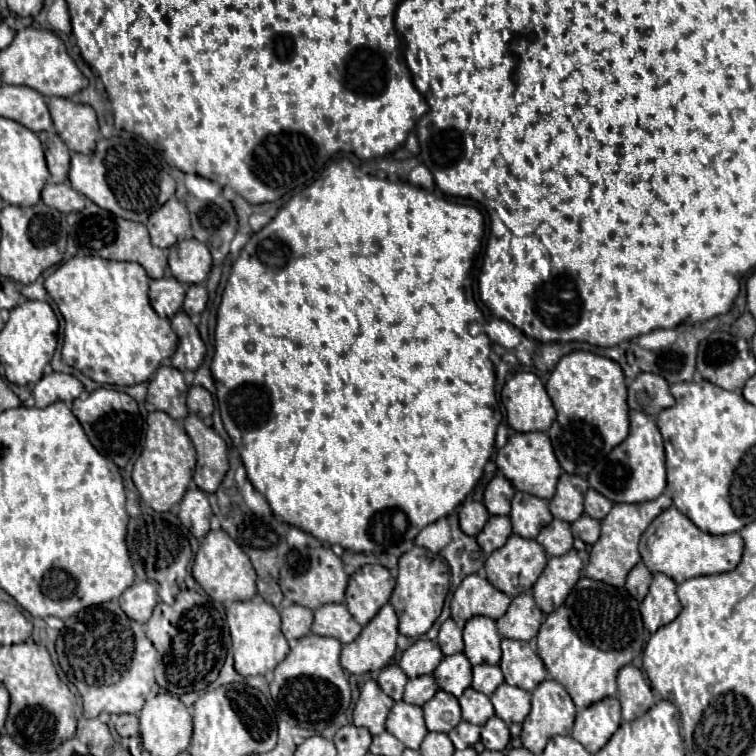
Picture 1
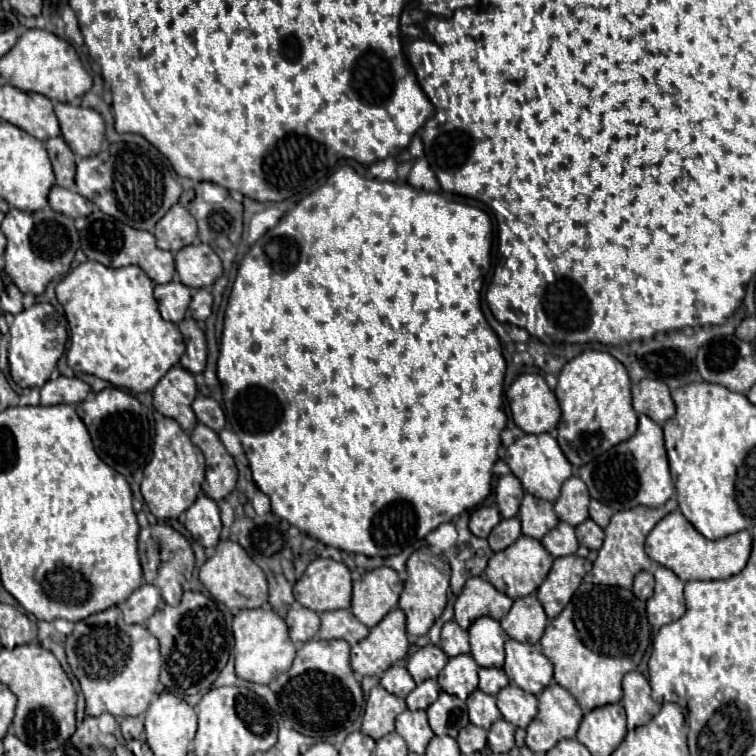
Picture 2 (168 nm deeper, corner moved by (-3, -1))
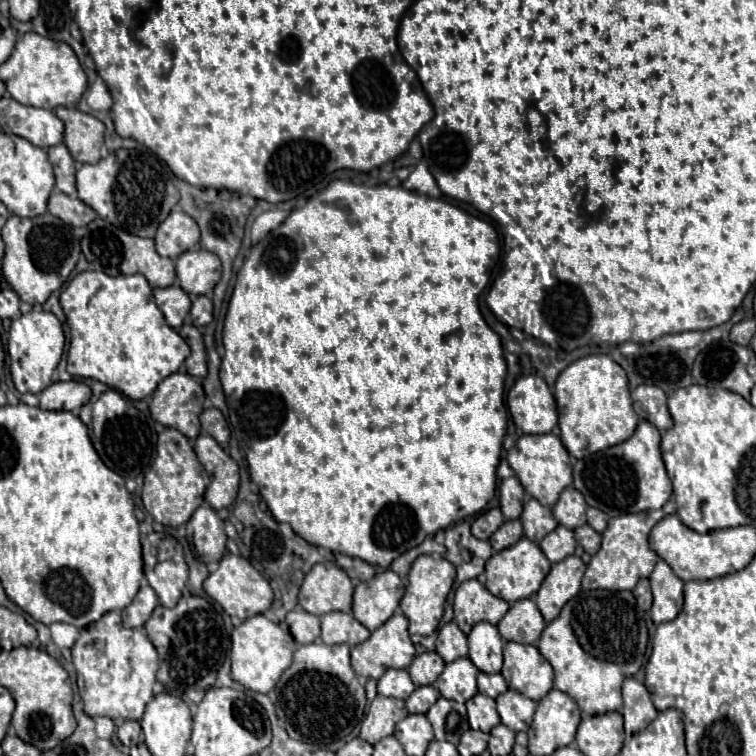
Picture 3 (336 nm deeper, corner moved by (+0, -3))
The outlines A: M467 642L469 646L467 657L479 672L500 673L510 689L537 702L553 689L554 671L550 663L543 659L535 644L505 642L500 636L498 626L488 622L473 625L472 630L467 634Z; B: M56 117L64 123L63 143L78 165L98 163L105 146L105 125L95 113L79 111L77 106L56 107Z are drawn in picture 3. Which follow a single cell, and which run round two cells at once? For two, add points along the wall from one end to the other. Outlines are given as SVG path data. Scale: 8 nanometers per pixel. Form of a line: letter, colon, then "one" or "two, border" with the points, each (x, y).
A: two, border (505, 642), (502, 647), (502, 665), (499, 672)
B: one

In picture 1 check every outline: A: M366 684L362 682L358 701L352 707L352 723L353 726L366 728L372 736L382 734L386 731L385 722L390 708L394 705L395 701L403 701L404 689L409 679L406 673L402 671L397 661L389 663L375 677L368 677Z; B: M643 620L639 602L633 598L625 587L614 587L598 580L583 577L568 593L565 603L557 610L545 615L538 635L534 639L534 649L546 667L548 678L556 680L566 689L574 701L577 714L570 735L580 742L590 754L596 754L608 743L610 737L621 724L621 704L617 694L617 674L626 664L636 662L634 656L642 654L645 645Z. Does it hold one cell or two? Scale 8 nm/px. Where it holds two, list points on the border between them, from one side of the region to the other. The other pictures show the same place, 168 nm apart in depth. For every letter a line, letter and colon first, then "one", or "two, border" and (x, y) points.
A: two, border (375, 676), (379, 687), (395, 700)
B: two, border (614, 696), (603, 697), (577, 711)

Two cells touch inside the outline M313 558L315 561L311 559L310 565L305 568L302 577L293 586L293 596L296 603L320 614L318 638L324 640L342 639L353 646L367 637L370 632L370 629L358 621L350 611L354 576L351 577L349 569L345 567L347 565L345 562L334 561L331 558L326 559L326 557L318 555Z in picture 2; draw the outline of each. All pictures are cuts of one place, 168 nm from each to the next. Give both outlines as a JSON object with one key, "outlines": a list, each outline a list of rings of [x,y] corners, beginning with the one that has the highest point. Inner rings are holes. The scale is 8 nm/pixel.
{"outlines":[[[[315,555],[302,577],[293,586],[296,603],[315,613],[350,609],[352,582],[347,563]]],[[[339,609],[320,614],[317,637],[324,640],[342,639],[353,646],[367,637],[369,632],[370,629],[358,621],[350,609]]]]}

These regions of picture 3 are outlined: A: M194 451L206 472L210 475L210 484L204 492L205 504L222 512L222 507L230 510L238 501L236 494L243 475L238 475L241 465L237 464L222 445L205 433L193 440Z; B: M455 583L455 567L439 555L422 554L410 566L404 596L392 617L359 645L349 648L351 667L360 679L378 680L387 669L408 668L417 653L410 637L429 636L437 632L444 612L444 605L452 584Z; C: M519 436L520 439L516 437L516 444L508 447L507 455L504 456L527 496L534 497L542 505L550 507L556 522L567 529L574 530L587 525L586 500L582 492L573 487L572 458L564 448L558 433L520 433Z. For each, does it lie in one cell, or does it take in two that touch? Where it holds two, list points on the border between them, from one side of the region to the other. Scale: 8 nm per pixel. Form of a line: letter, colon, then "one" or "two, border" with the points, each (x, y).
A: one
B: two, border (400, 607), (408, 622), (407, 631), (411, 635)
C: two, border (572, 486), (566, 486), (561, 491), (557, 501), (551, 508)

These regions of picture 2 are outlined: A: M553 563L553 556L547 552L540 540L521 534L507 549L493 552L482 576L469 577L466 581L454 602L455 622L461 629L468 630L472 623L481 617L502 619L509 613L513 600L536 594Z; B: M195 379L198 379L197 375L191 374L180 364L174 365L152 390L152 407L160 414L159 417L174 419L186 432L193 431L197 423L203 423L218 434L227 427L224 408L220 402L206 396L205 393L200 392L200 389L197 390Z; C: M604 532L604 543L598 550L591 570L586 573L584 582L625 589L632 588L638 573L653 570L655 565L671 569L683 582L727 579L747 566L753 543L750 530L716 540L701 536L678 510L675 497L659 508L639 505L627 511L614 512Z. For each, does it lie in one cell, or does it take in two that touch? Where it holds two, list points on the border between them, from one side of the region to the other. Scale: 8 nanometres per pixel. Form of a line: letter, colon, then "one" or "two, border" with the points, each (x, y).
A: two, border (482, 575), (497, 589), (512, 600)
B: two, border (199, 391), (191, 404), (198, 422)
C: two, border (677, 510), (671, 510), (645, 538), (644, 551), (655, 564)

